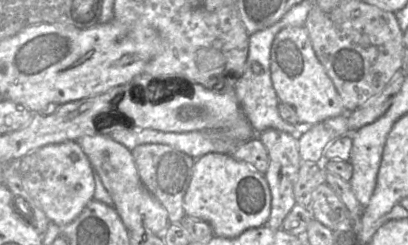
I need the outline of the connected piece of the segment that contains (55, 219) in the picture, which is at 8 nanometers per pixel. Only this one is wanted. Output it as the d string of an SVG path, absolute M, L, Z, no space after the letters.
M77 141L50 144L36 149L17 162L23 186L50 222L63 227L76 219L94 199L94 169Z

